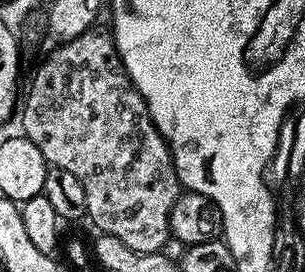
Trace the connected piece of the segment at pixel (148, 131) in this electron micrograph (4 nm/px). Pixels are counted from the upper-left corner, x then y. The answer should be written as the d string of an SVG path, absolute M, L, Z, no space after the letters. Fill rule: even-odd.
M87 30L71 41L54 46L54 51L42 61L41 68L33 75L33 84L29 87L29 96L26 99L24 96L23 106L19 111L19 119L21 115L21 127L25 130L22 132L24 138L31 140L35 145L35 149L39 149L39 153L43 153L45 162L50 167L68 169L83 184L83 193L87 193L87 209L85 213L88 222L91 221L98 227L96 229L98 232L110 235L111 237L119 237L119 241L123 241L123 245L127 245L130 249L135 249L139 253L164 252L166 250L165 242L170 242L171 239L169 218L173 215L173 206L177 204L177 200L182 198L183 195L183 188L181 182L177 179L177 170L173 164L173 154L169 152L169 144L166 143L165 139L159 133L157 126L151 121L149 110L143 101L143 97L137 92L135 85L130 81L128 75L126 75L121 58L117 56L117 46L113 43L112 34L108 30L97 30Z

